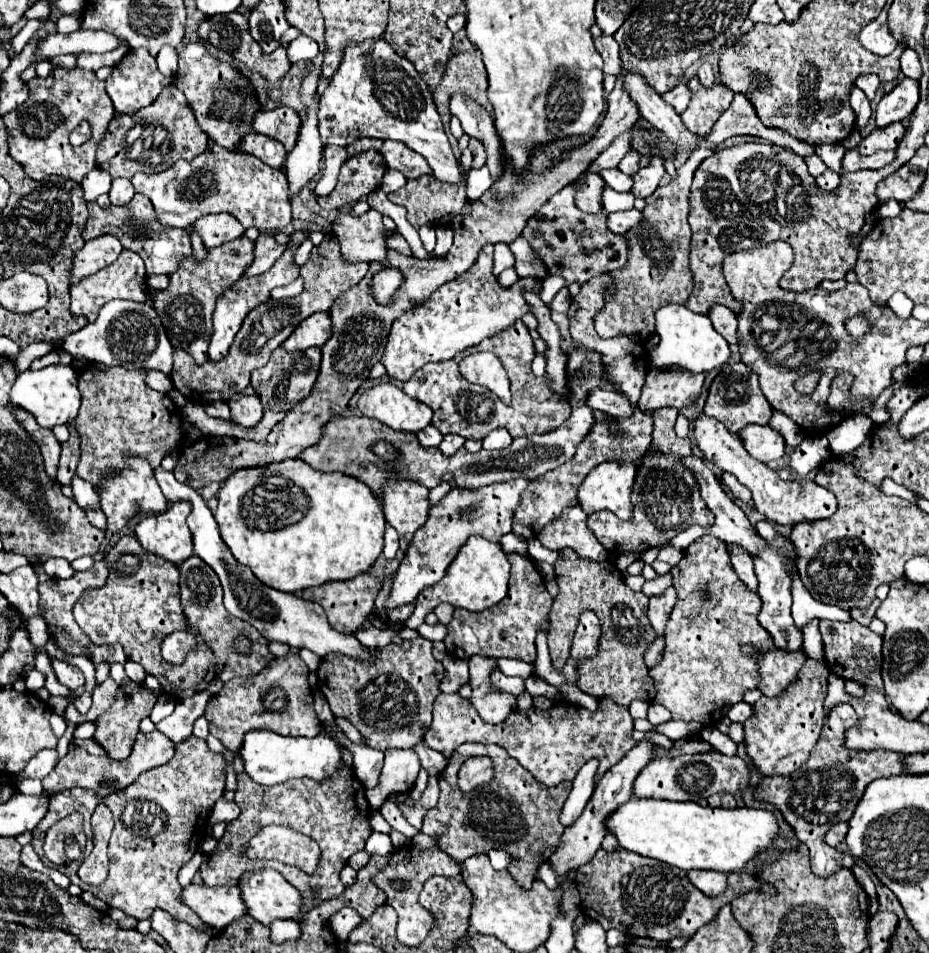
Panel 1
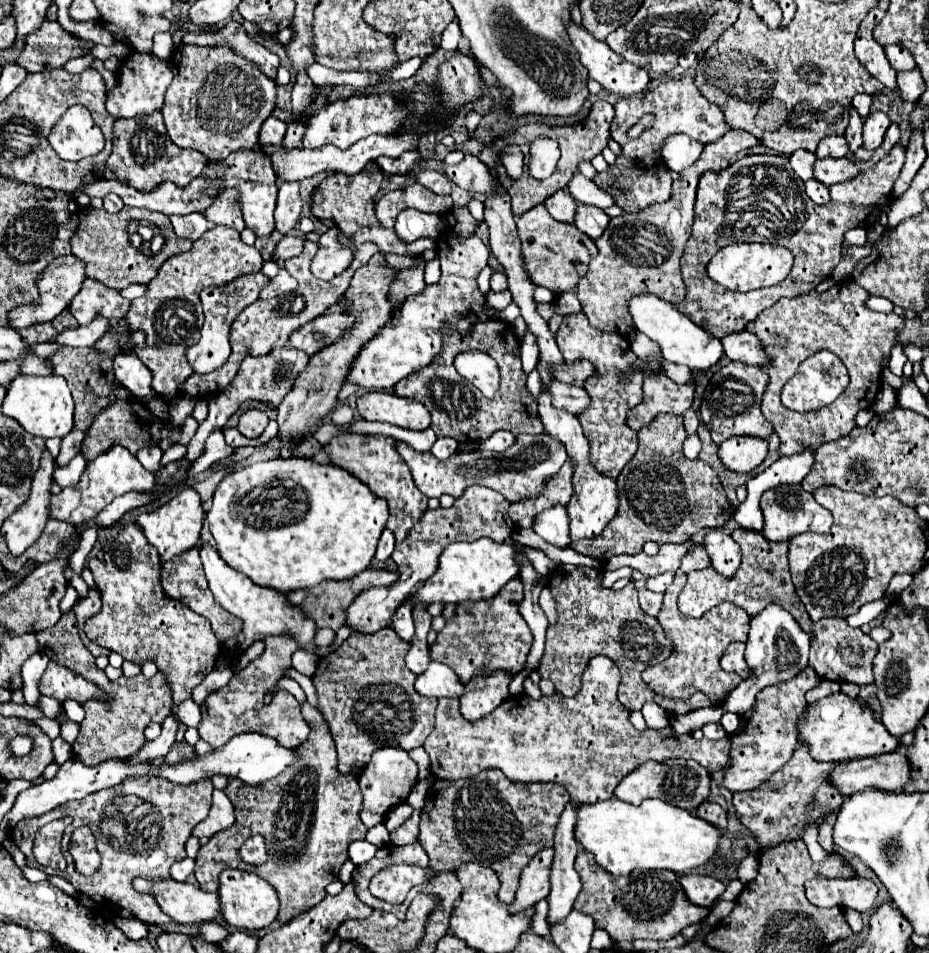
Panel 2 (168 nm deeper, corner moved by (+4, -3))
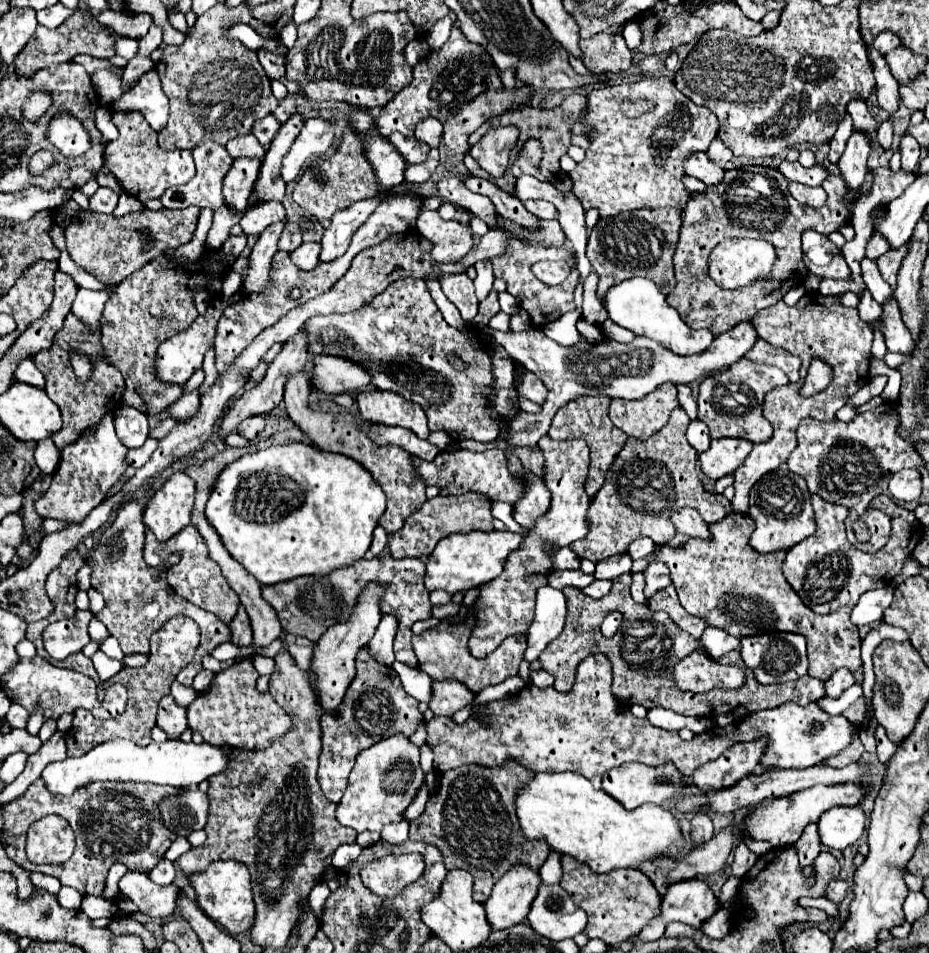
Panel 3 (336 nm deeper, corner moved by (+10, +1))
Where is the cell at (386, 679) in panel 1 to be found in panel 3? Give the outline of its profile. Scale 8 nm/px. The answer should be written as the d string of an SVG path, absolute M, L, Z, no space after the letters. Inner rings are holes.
M366 648L360 650L356 658L356 668L358 672L352 684L348 686L346 698L338 706L338 710L330 714L320 708L322 754L320 754L318 782L322 786L324 796L336 804L344 796L344 790L348 786L348 776L358 752L398 732L404 736L412 736L414 730L418 728L418 722L422 720L422 714L418 712L418 700L414 700L404 692L404 688L400 686L398 674L388 666L376 664L376 660L370 658Z

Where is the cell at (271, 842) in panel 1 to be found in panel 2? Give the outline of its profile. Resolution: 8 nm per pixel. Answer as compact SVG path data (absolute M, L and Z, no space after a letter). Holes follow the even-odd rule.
M254 834L250 836L242 848L240 848L240 858L246 864L264 864L268 858L268 850L266 850L266 838L262 838L262 834Z

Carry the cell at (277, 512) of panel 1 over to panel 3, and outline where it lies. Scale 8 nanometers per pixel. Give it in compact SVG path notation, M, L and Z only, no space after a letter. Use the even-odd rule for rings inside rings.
M302 442L268 446L244 454L222 470L206 502L206 518L220 534L230 556L262 584L278 584L306 574L328 574L364 558L372 542L374 526L378 526L378 518L384 510L386 496L362 464L348 456L322 452Z

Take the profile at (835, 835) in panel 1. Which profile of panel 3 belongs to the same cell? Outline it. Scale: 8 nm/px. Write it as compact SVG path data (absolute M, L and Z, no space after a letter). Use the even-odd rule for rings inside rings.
M818 824L804 828L804 834L794 842L802 874L808 886L814 886L814 860L820 854L820 838L818 838Z

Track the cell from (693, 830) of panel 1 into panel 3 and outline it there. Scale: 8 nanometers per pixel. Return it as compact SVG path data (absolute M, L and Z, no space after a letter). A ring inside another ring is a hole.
M536 772L530 782L526 782L516 792L516 814L520 828L528 840L544 840L550 850L558 854L568 854L580 864L590 866L592 872L610 872L614 868L636 868L658 856L676 856L680 852L682 834L674 816L658 804L644 804L634 810L626 810L602 790L592 788L592 784L576 772Z

